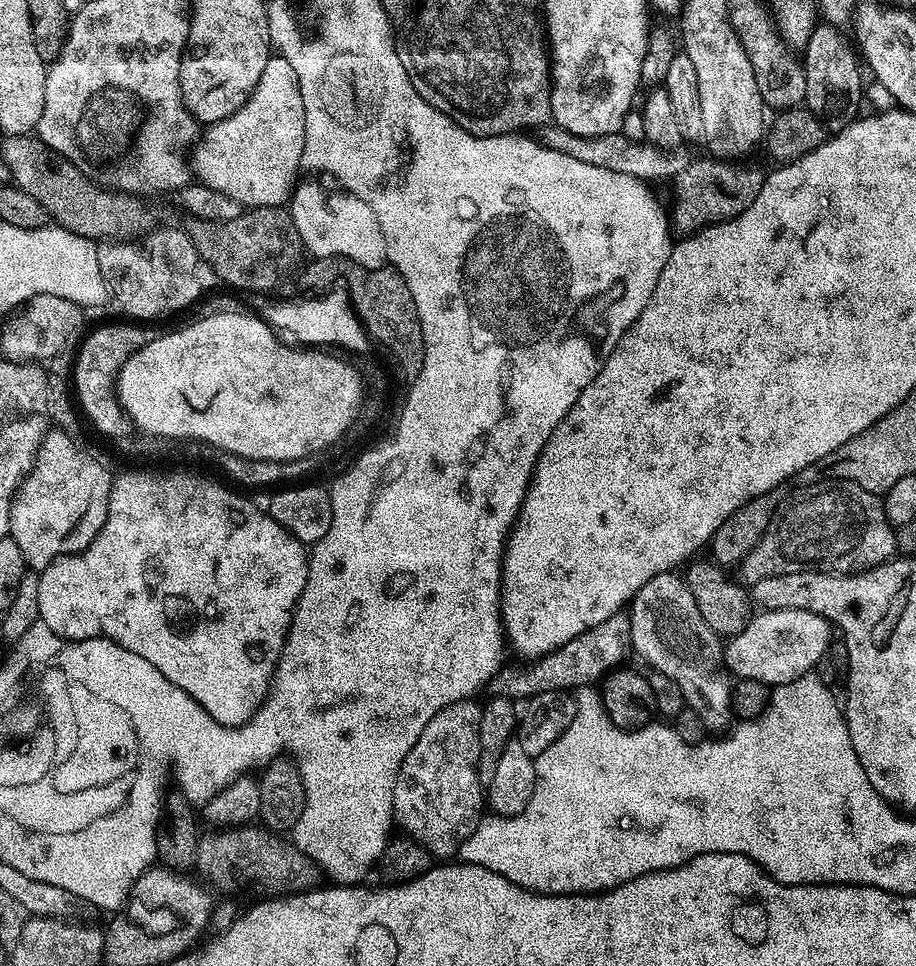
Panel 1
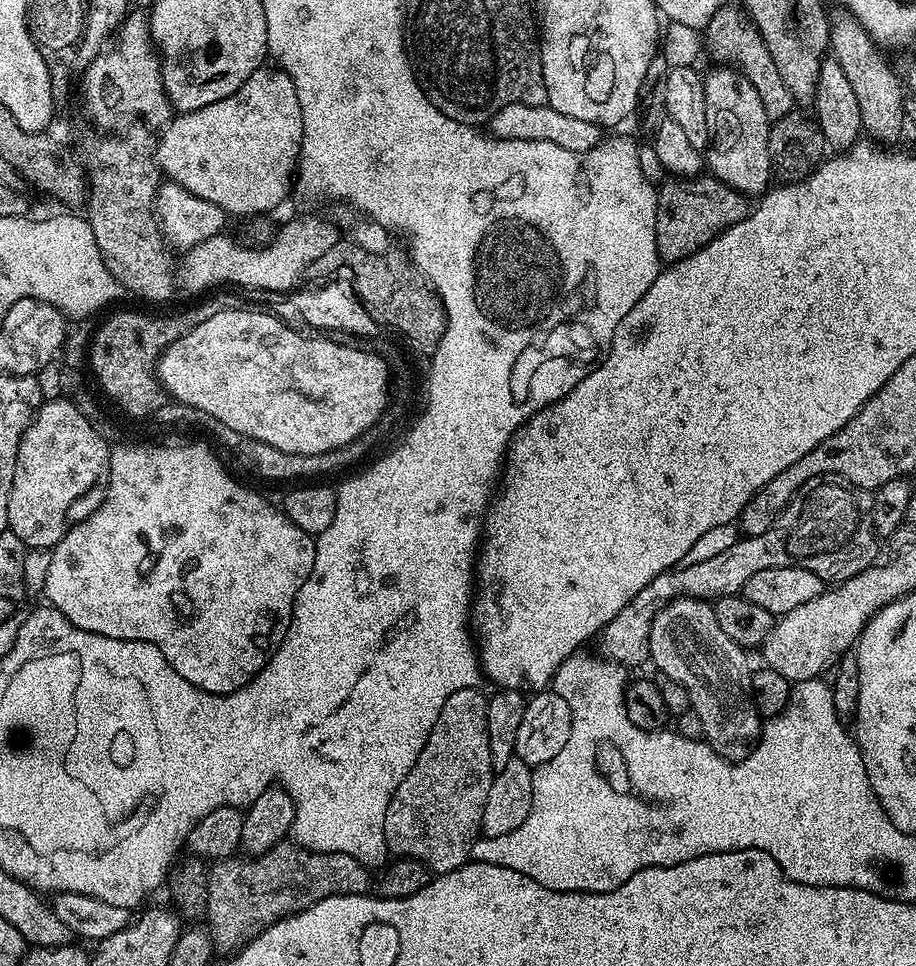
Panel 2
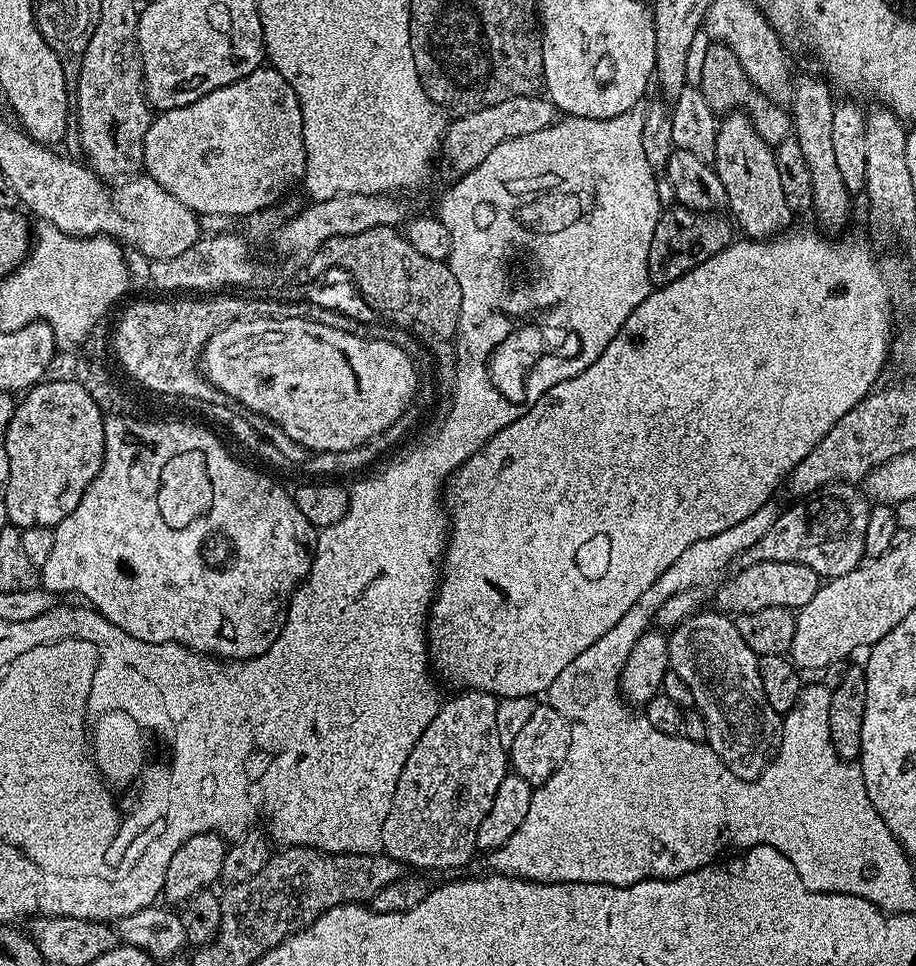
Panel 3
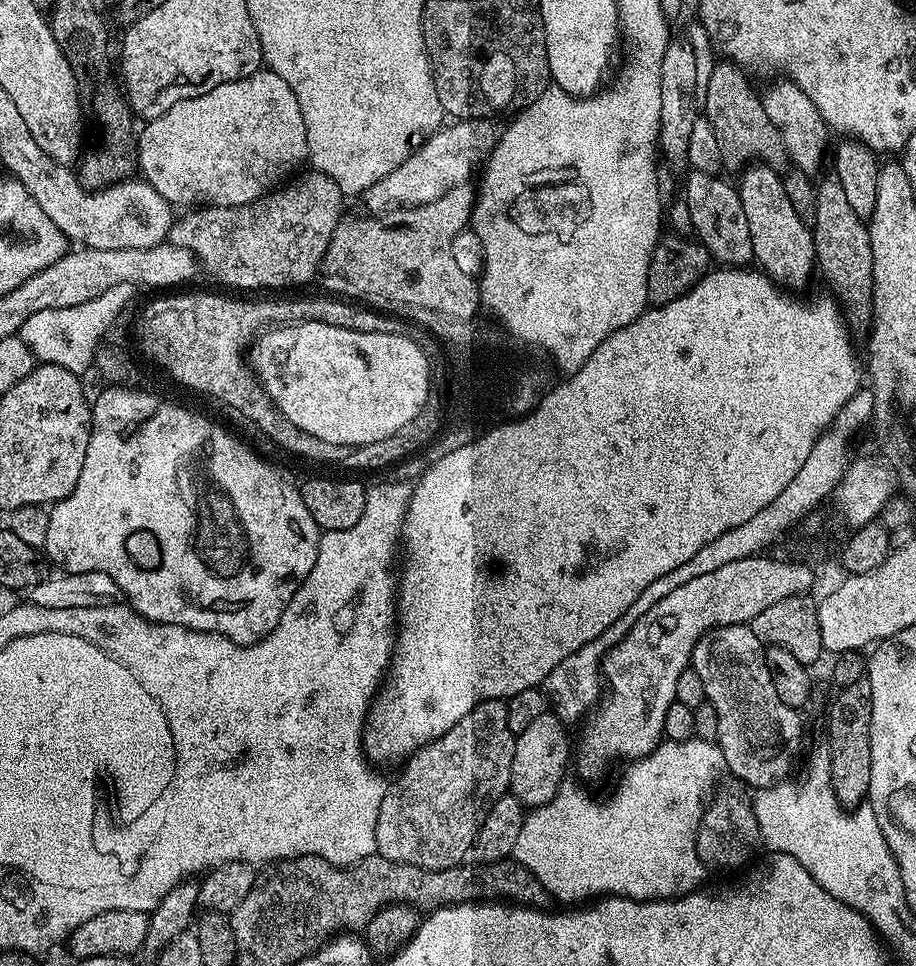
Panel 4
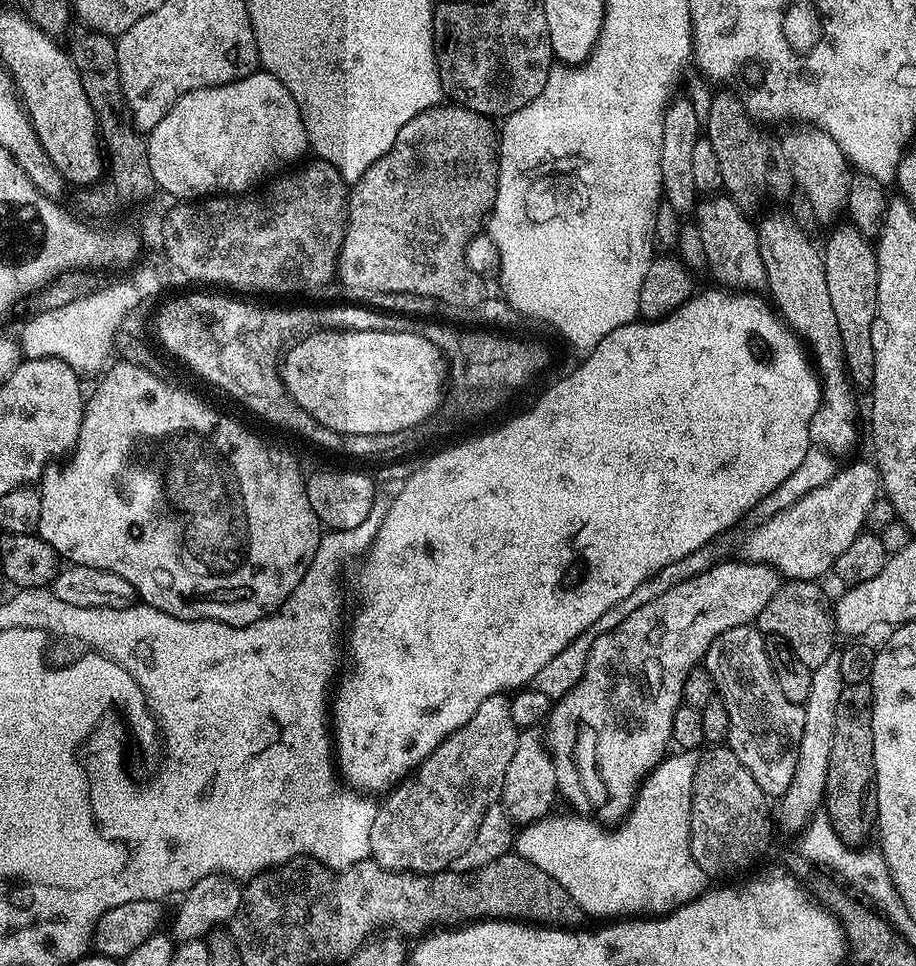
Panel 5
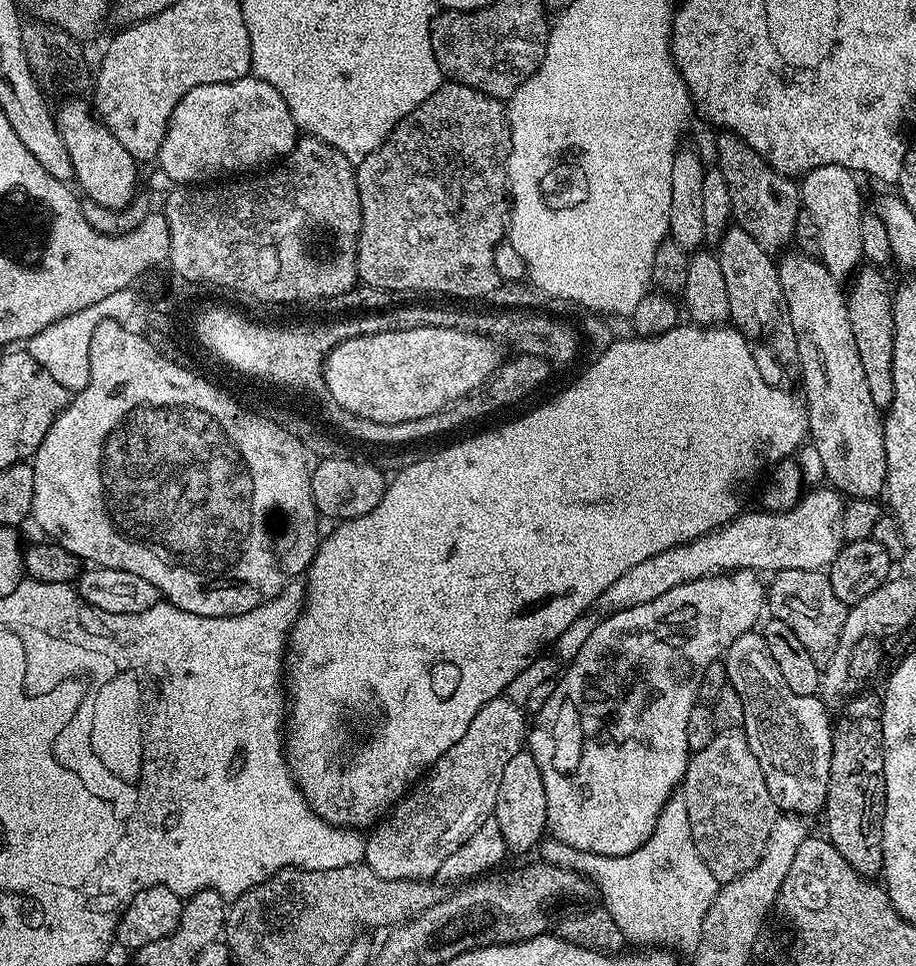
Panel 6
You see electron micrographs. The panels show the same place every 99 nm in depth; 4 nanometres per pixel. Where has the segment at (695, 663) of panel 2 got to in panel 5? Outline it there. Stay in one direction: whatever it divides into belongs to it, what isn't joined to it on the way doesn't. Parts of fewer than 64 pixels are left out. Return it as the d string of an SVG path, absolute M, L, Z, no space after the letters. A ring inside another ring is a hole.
M752 624L734 626L734 630L714 638L702 664L710 670L718 698L726 706L726 714L730 714L726 746L738 756L767 797L783 796L798 766L804 709L782 694L768 657L765 633Z

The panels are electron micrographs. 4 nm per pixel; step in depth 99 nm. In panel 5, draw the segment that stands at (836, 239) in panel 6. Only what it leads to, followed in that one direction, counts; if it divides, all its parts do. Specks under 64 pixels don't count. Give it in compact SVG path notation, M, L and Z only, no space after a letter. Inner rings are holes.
M796 130L778 146L786 158L792 171L793 185L799 195L810 198L810 206L814 206L814 214L821 225L836 220L848 207L848 191L854 178L853 169L848 159L838 150L838 144L825 132L819 130Z

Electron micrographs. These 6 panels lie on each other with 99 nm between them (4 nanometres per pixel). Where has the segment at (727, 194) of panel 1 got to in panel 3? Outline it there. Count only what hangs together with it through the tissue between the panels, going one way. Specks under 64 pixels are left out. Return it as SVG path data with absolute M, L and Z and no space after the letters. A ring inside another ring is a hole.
M683 206L665 207L658 218L648 255L648 277L653 285L669 284L682 278L682 274L694 270L694 266L706 262L706 258L714 258L714 254L733 243L734 224L725 216L714 212L695 212L693 208Z

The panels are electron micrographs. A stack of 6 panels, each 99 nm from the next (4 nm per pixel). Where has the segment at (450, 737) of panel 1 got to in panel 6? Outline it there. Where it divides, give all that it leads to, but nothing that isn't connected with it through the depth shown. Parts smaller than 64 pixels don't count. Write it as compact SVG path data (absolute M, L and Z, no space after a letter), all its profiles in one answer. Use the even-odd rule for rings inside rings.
M497 698L486 702L478 714L474 714L474 722L470 722L470 730L446 750L426 775L401 798L392 805L390 811L367 833L364 842L363 863L378 874L378 878L387 880L428 880L435 877L438 866L446 862L449 854L454 854L470 834L482 826L495 813L498 802L498 786L502 783L502 770L506 770L506 762L514 758L526 744L526 712L521 705L507 698Z

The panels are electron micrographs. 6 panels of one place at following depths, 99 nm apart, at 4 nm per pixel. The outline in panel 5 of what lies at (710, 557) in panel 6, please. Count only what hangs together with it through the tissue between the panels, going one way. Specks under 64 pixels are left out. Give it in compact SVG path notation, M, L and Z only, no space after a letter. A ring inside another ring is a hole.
M875 463L841 467L826 486L810 490L798 502L764 518L745 538L743 559L750 564L769 564L788 580L819 581L819 576L827 572L829 575L835 569L838 554L865 531L866 514L870 514L870 506L874 506L881 492L880 472Z

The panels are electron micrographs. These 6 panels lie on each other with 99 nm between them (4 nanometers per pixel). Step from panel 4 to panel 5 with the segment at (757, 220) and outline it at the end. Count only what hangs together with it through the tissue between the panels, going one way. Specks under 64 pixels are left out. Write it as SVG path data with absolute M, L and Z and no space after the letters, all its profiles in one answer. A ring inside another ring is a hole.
M788 214L770 216L762 222L759 221L758 231L762 266L766 266L768 279L767 295L772 295L771 303L778 309L785 325L810 349L810 356L818 373L820 405L810 422L809 441L833 458L848 456L860 440L860 432L856 429L857 393L844 364L842 334L838 332L838 318L834 318L830 286L826 286L826 270L821 249L812 241L813 237L800 229Z

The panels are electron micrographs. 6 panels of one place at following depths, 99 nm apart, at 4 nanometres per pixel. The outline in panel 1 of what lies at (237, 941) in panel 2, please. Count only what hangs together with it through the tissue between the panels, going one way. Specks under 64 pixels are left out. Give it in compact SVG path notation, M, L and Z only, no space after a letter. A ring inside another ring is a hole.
M236 826L231 830L212 830L212 833L200 836L200 845L196 855L196 868L216 888L225 888L225 893L232 894L236 888L236 876L244 884L252 883L261 888L263 895L268 898L283 898L297 892L311 892L321 883L322 868L311 860L301 848L297 848L291 839L277 834L263 826Z

